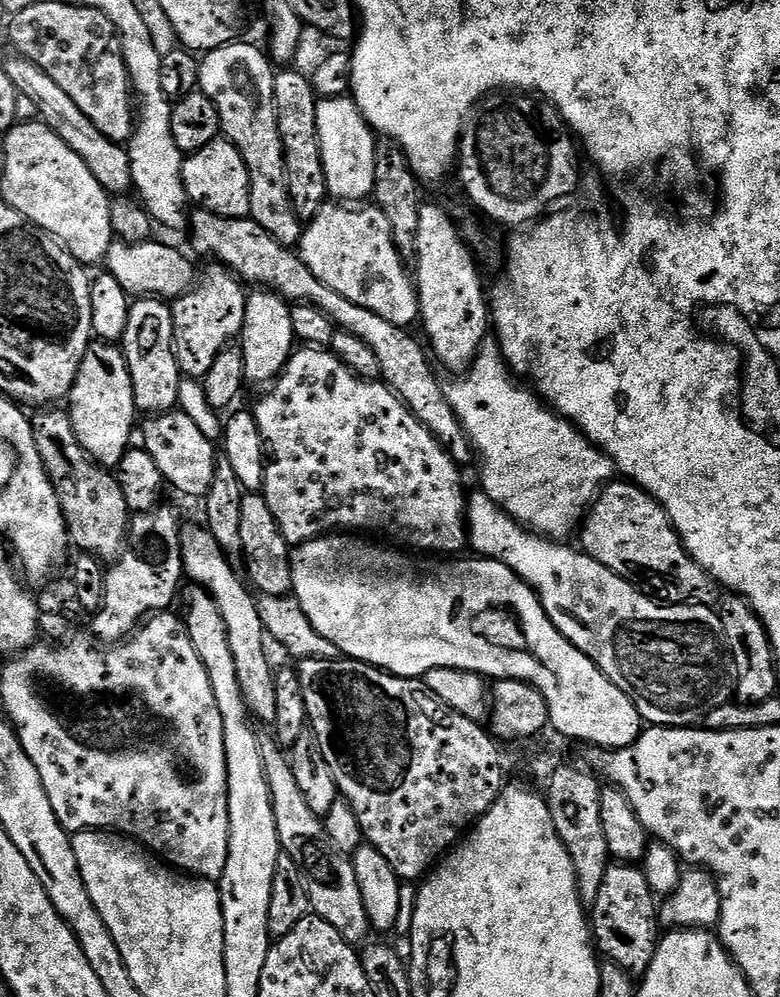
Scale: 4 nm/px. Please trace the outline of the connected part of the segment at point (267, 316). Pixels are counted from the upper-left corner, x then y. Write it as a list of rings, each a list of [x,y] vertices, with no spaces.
[[[256,290],[246,302],[244,331],[238,337],[238,347],[246,362],[246,381],[249,385],[268,386],[283,372],[297,343],[292,321],[293,305],[271,290]]]

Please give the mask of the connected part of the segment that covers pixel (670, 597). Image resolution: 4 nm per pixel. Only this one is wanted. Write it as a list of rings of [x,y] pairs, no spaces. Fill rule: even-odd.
[[[616,483],[605,484],[598,499],[588,509],[578,532],[579,547],[590,558],[602,562],[606,570],[614,570],[614,574],[657,602],[715,605],[718,593],[716,581],[684,549],[676,527],[670,522],[663,506],[637,484]]]

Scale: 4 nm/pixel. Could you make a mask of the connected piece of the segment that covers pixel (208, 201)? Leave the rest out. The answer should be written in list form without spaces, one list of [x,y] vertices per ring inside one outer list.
[[[223,138],[202,146],[202,150],[185,155],[182,166],[182,182],[189,201],[197,209],[213,212],[227,220],[243,220],[251,217],[250,174],[242,154]]]

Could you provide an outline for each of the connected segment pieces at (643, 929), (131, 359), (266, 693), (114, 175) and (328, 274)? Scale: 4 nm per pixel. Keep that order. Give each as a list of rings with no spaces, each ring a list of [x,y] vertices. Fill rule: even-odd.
[[[609,863],[598,898],[590,905],[590,927],[595,947],[604,960],[622,966],[633,977],[643,977],[662,939],[657,893],[653,892],[643,867]]]
[[[140,298],[131,305],[122,339],[124,357],[134,386],[134,402],[140,414],[171,412],[180,402],[182,373],[174,354],[174,322],[171,307],[155,298]]]
[[[185,523],[181,527],[180,549],[185,577],[192,580],[195,587],[205,588],[211,594],[218,606],[218,614],[222,614],[222,622],[226,622],[226,638],[230,642],[230,654],[234,654],[234,668],[238,670],[238,684],[245,706],[257,721],[260,719],[268,726],[275,725],[278,714],[274,694],[276,672],[272,668],[271,658],[268,657],[269,641],[262,626],[262,618],[258,614],[257,597],[246,587],[241,573],[232,569],[235,568],[233,561],[229,560],[222,546],[214,542],[214,534],[210,534],[203,523]]]
[[[12,54],[8,61],[3,62],[2,68],[19,95],[34,98],[42,123],[54,134],[58,134],[58,138],[62,138],[62,142],[66,142],[66,146],[70,146],[70,150],[74,150],[74,154],[78,154],[82,162],[86,162],[86,166],[90,166],[90,174],[98,178],[105,190],[110,194],[124,194],[127,193],[124,191],[132,188],[127,147],[116,144],[102,130],[98,130],[98,126],[94,126],[94,122],[90,122],[90,118],[86,118],[82,110],[78,110],[70,94],[66,94],[66,90],[62,90],[62,86],[58,86],[58,82],[50,78],[50,74],[46,74],[38,66],[34,66],[34,62],[19,54]]]
[[[326,202],[318,210],[312,220],[300,233],[298,251],[302,262],[310,266],[310,274],[318,278],[330,290],[342,294],[342,298],[350,298],[357,306],[366,306],[366,310],[374,310],[374,314],[386,318],[386,322],[394,322],[394,326],[411,329],[412,323],[420,320],[420,297],[416,295],[414,276],[406,269],[406,262],[400,256],[398,246],[394,242],[394,234],[390,221],[379,206],[349,206],[344,202]]]

